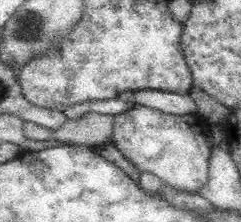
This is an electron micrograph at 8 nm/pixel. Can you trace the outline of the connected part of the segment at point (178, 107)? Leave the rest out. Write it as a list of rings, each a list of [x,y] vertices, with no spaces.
[[[144,89],[132,92],[135,104],[148,104],[154,108],[160,108],[170,114],[187,114],[196,112],[198,103],[189,93],[180,94],[167,91]]]

